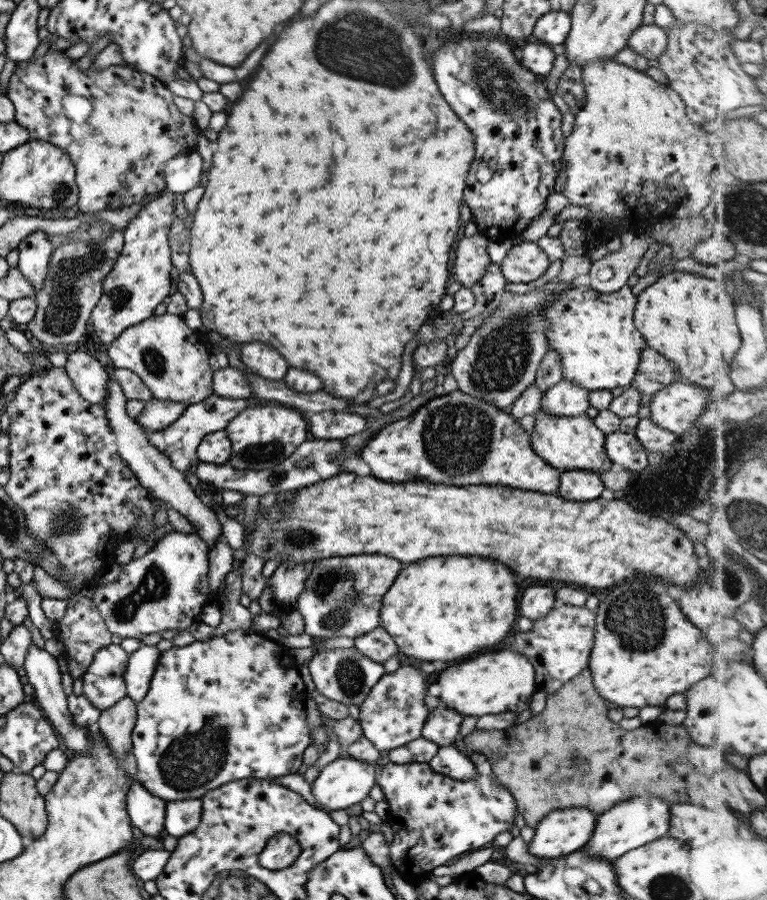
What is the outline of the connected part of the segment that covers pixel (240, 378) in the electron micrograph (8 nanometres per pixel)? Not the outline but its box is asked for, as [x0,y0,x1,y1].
[213,366,254,400]

